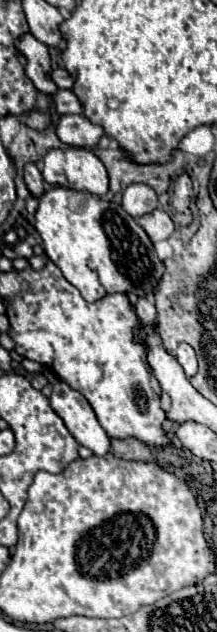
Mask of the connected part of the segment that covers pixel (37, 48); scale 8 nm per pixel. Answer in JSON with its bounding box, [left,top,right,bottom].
[19,33,57,95]

